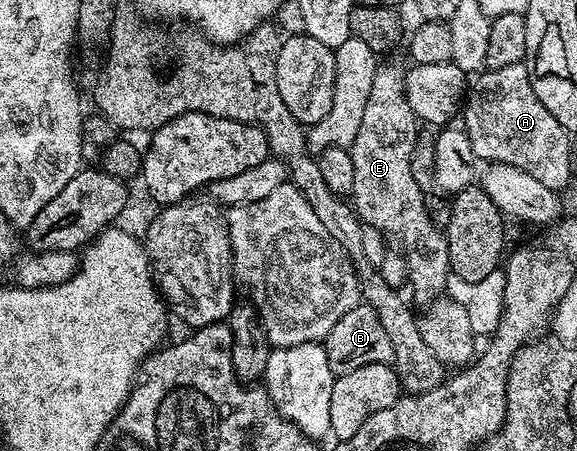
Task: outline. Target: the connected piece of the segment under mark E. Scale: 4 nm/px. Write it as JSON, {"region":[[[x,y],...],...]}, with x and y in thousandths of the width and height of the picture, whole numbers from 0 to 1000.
{"region":[[[655,140],[650,155],[650,182],[643,182],[643,211],[636,217],[636,235],[629,242],[629,273],[622,279],[622,297],[615,297],[615,315],[605,326],[610,366],[615,373],[615,404],[608,428],[612,468],[627,497],[641,497],[669,525],[690,532],[693,557],[702,570],[702,599],[707,636],[716,636],[716,656],[730,672],[742,676],[759,652],[773,645],[778,616],[778,537],[769,512],[750,499],[740,437],[719,412],[719,395],[712,388],[712,333],[719,333],[719,306],[726,290],[726,264],[714,248],[700,195],[704,153],[688,142]]]}

